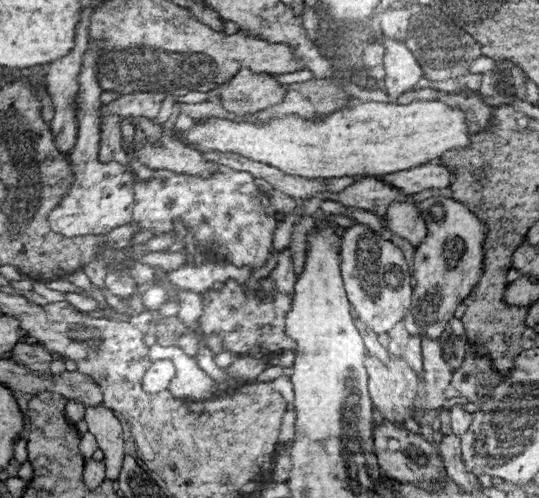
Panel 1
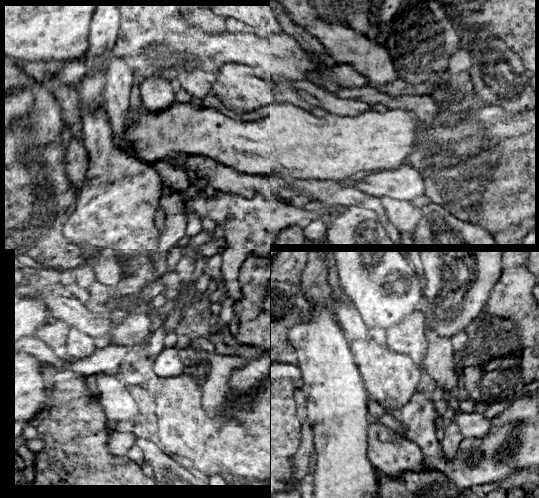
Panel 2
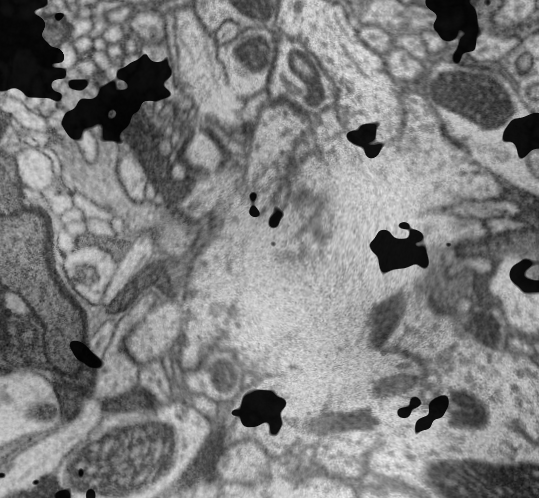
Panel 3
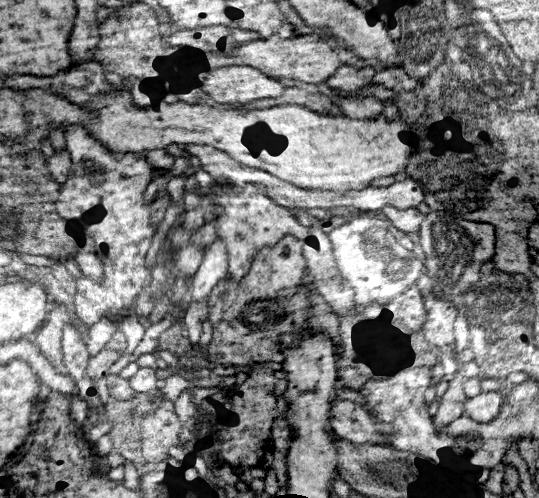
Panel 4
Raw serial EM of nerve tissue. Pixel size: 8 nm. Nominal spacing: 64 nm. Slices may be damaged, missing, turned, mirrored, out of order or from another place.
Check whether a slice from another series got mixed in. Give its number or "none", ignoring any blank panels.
3

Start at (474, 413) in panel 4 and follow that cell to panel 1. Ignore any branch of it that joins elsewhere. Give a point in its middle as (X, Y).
(460, 421)

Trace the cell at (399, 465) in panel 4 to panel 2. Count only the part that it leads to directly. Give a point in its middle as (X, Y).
(421, 497)

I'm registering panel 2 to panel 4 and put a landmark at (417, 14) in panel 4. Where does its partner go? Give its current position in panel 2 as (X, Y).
(407, 26)

